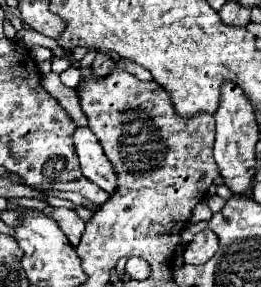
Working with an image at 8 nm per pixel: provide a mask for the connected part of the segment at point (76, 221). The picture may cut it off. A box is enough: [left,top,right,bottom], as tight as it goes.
[51,209,85,247]

